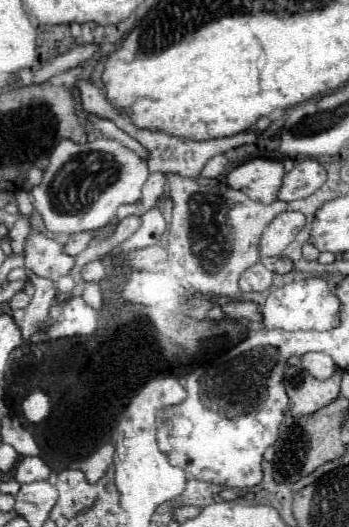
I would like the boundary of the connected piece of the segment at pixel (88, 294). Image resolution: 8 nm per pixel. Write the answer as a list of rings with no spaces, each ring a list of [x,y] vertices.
[[[86,285],[86,289],[84,289],[84,295],[82,295],[82,299],[92,307],[92,309],[100,309],[100,305],[102,305],[102,295],[100,295],[100,287],[98,285]]]

